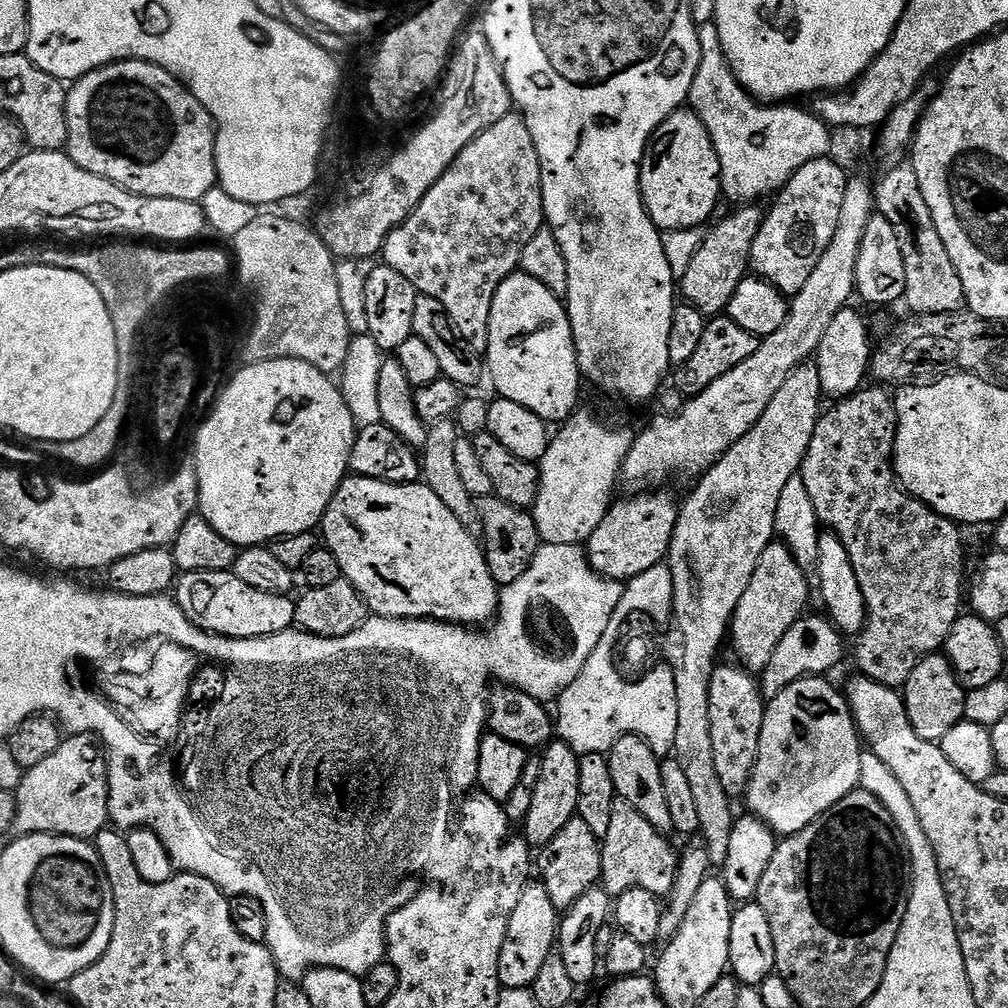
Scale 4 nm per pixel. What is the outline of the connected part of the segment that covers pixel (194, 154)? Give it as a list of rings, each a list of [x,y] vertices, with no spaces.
[[[117,60],[115,64],[107,64],[105,68],[96,68],[90,74],[81,76],[68,88],[68,101],[66,102],[66,130],[68,143],[66,151],[68,156],[79,168],[90,174],[98,174],[98,178],[106,178],[114,182],[119,188],[133,192],[136,196],[150,198],[170,198],[171,200],[203,201],[204,196],[212,188],[217,187],[216,179],[216,124],[211,114],[194,98],[194,94],[176,76],[172,76],[162,66],[150,63],[149,60]]]

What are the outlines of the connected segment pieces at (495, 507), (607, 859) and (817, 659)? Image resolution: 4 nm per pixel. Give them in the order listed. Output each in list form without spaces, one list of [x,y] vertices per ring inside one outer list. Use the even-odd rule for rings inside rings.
[[[494,494],[476,497],[476,505],[478,506],[478,518],[482,522],[484,557],[490,566],[490,574],[494,582],[498,586],[518,582],[518,578],[526,574],[530,562],[534,562],[542,546],[533,513],[518,506],[510,506],[510,502]]]
[[[616,799],[610,810],[610,827],[602,838],[600,853],[602,854],[602,870],[600,884],[608,895],[615,898],[626,890],[641,888],[650,890],[650,894],[661,898],[667,897],[674,886],[676,871],[680,865],[677,849],[672,849],[669,837],[659,832],[630,802]]]
[[[805,614],[801,616],[786,634],[782,634],[782,642],[766,662],[764,671],[759,673],[758,683],[760,691],[765,697],[778,695],[786,686],[798,682],[804,676],[824,676],[844,656],[844,640],[839,628],[824,614]]]

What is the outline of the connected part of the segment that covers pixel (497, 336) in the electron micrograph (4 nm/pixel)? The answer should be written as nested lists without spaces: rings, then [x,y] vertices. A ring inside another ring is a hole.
[[[517,270],[506,278],[506,282],[502,282],[502,286],[498,286],[498,294],[494,294],[488,329],[490,338],[486,356],[490,361],[490,380],[492,376],[495,395],[501,400],[518,402],[518,406],[526,406],[526,410],[534,410],[534,414],[546,422],[568,420],[578,408],[576,403],[580,400],[582,377],[565,301],[550,294],[538,278],[530,278],[525,272]]]

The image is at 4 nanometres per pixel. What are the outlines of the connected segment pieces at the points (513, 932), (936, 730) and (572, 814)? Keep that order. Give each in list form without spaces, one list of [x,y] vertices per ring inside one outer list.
[[[529,882],[518,898],[518,906],[510,914],[510,926],[502,942],[502,954],[498,958],[498,978],[501,989],[531,989],[534,978],[546,963],[546,958],[557,947],[561,913],[550,902],[546,886],[542,882]]]
[[[925,654],[920,657],[920,661],[914,666],[914,674],[904,683],[902,689],[906,714],[910,718],[910,726],[918,734],[918,738],[923,740],[940,741],[953,726],[958,726],[958,722],[964,719],[964,698],[966,689],[956,677],[956,671],[952,669],[952,663],[943,654]]]
[[[553,739],[543,749],[542,774],[538,774],[538,786],[534,786],[530,814],[522,822],[522,835],[533,849],[546,847],[566,827],[566,822],[577,819],[579,765],[580,756],[565,740]]]

